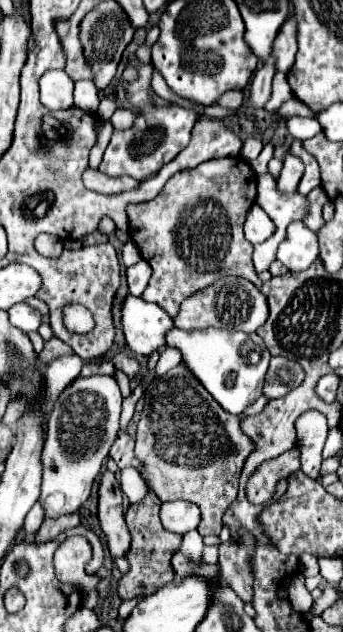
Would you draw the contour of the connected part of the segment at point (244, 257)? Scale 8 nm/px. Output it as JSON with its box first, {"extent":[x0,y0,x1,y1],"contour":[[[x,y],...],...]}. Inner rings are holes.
{"extent":[128,157,260,319],"contour":[[[224,157],[174,173],[152,201],[128,205],[132,241],[154,271],[142,299],[156,303],[174,319],[184,299],[210,287],[222,275],[244,277],[260,287],[252,269],[252,243],[242,231],[254,201],[256,173],[252,167],[242,157]]]}

